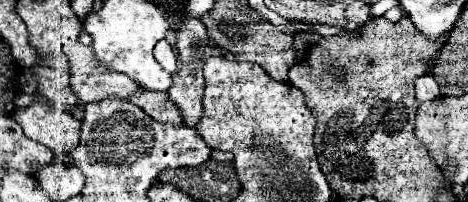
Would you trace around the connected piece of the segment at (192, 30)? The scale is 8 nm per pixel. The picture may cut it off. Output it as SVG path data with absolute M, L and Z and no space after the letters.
M187 17L183 21L183 25L175 31L177 35L177 51L179 51L179 59L183 63L179 73L173 73L173 85L169 89L169 97L175 101L175 105L181 111L181 117L185 121L185 125L195 127L197 121L203 117L203 89L205 89L205 79L203 79L203 51L209 43L209 35L205 25L201 23L199 17Z

